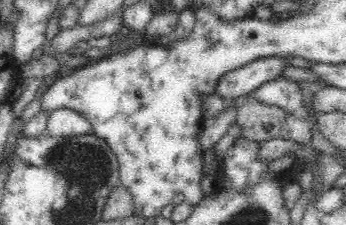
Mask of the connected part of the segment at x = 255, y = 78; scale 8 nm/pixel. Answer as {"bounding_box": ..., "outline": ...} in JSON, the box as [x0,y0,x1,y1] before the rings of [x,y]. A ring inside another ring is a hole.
{"bounding_box":[215,56,288,100],"outline":[[[281,56],[253,60],[219,78],[215,94],[224,100],[236,100],[253,92],[262,84],[275,80],[286,66],[288,66],[286,57]]]}

